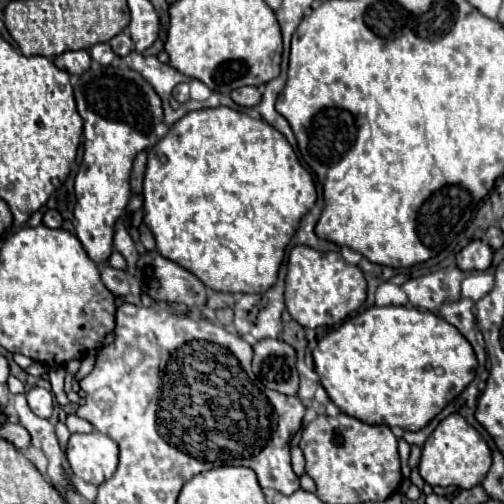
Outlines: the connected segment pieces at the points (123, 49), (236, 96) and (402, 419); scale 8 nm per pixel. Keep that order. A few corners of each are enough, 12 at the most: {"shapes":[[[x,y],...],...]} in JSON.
{"shapes":[[[127,32],[109,40],[113,52],[127,56],[133,50],[133,40]],[[255,86],[231,92],[231,100],[243,108],[255,106],[261,94]],[[373,306],[313,352],[331,402],[425,428],[473,380],[463,334]]]}

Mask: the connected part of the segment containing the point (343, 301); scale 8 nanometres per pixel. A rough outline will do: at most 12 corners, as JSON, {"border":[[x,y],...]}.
{"border":[[295,246],[285,306],[305,328],[341,324],[367,296],[339,252]]}

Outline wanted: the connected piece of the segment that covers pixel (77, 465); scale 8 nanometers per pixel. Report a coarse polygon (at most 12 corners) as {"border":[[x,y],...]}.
{"border":[[101,432],[71,434],[67,460],[99,486],[115,474],[117,444]]}

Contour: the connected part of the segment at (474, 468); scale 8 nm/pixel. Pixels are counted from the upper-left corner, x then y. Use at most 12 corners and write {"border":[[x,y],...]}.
{"border":[[461,414],[427,438],[419,474],[431,486],[469,490],[491,450]]}

